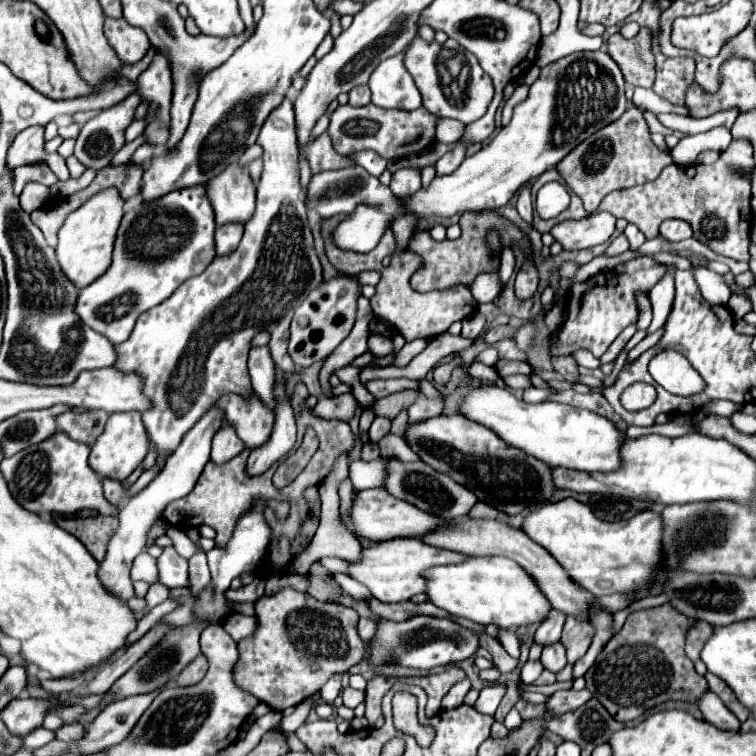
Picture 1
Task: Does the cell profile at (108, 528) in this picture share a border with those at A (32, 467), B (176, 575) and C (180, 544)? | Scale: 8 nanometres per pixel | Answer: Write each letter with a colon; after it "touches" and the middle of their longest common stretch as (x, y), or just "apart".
A: touches (64, 515)
B: apart
C: apart

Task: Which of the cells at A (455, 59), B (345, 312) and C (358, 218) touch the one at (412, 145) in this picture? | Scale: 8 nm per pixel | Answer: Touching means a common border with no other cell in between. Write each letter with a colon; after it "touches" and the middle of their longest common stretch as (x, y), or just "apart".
A: touches (429, 111)
B: apart
C: apart

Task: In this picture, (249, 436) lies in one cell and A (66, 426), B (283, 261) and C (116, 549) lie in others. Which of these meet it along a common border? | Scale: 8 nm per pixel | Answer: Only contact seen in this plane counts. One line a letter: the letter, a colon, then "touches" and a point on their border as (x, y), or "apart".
A: apart
B: touches (233, 393)
C: touches (222, 413)

